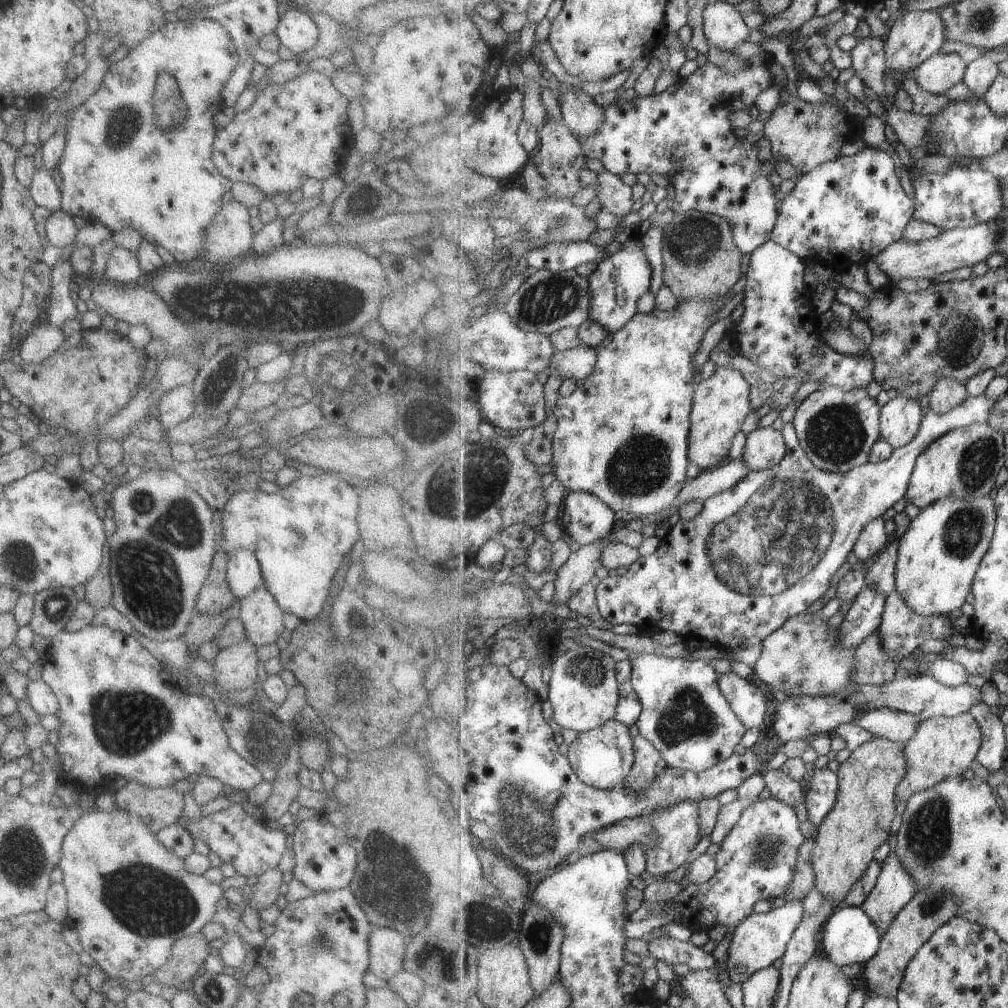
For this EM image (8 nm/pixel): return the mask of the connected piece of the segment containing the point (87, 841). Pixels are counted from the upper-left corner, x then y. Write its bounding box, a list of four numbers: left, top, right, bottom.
[57,808,224,984]

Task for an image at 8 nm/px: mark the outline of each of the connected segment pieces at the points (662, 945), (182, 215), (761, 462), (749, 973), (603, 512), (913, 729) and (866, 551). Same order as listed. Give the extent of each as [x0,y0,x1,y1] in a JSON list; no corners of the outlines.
[[649,936,717,970],[57,19,239,264],[741,426,787,471],[724,902,803,985],[561,491,617,553],[853,709,920,744],[854,518,892,564]]

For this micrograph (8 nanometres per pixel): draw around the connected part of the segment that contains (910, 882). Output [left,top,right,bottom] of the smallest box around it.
[862,850,918,934]

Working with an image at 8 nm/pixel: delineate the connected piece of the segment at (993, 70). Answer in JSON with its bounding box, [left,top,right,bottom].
[964,55,999,97]

